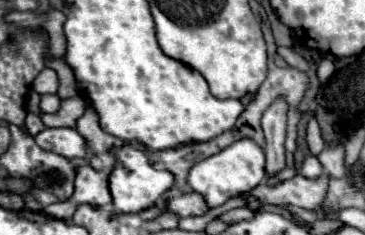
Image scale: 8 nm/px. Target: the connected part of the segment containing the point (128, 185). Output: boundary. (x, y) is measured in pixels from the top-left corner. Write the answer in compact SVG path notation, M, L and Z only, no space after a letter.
M124 144L122 148L112 152L118 160L116 168L110 172L110 196L116 214L136 214L146 208L152 208L156 200L162 198L162 194L174 186L174 176L166 170L156 170L152 164L148 164L146 154L134 144Z

